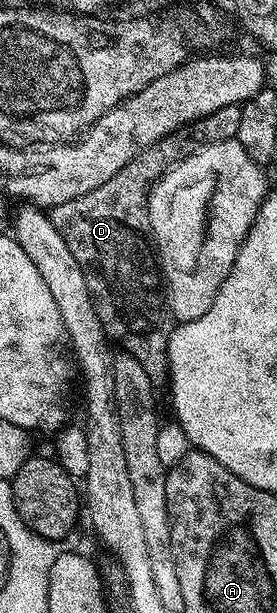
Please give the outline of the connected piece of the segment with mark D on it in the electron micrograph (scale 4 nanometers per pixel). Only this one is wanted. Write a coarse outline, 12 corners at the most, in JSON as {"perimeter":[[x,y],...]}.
{"perimeter":[[240,105],[171,131],[52,206],[101,326],[151,375],[175,325],[147,190],[232,142]]}

